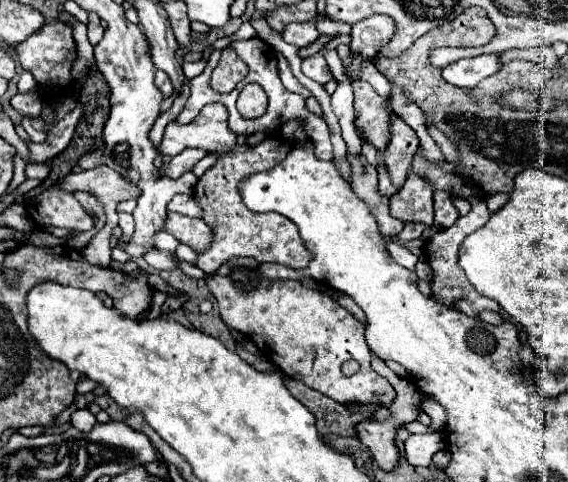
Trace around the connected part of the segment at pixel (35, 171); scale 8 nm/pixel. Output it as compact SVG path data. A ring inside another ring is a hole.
M28 165L26 167L26 177L28 179L46 179L50 173L50 167L48 165Z

